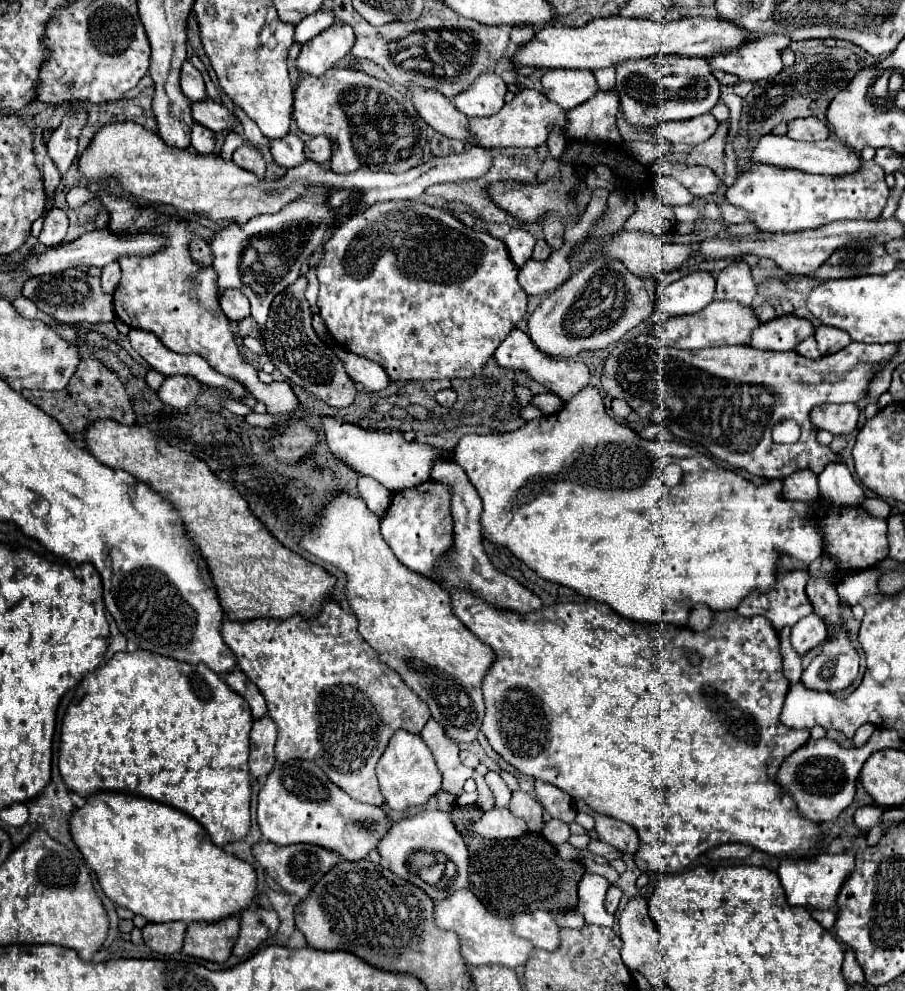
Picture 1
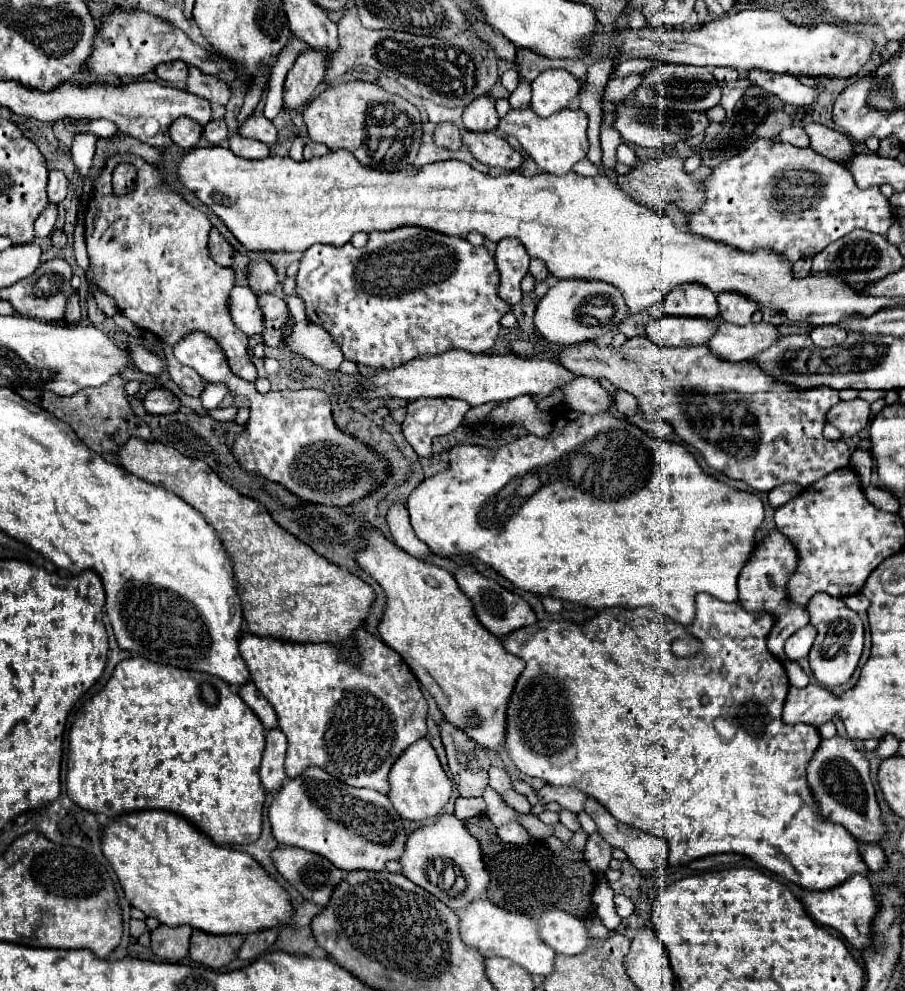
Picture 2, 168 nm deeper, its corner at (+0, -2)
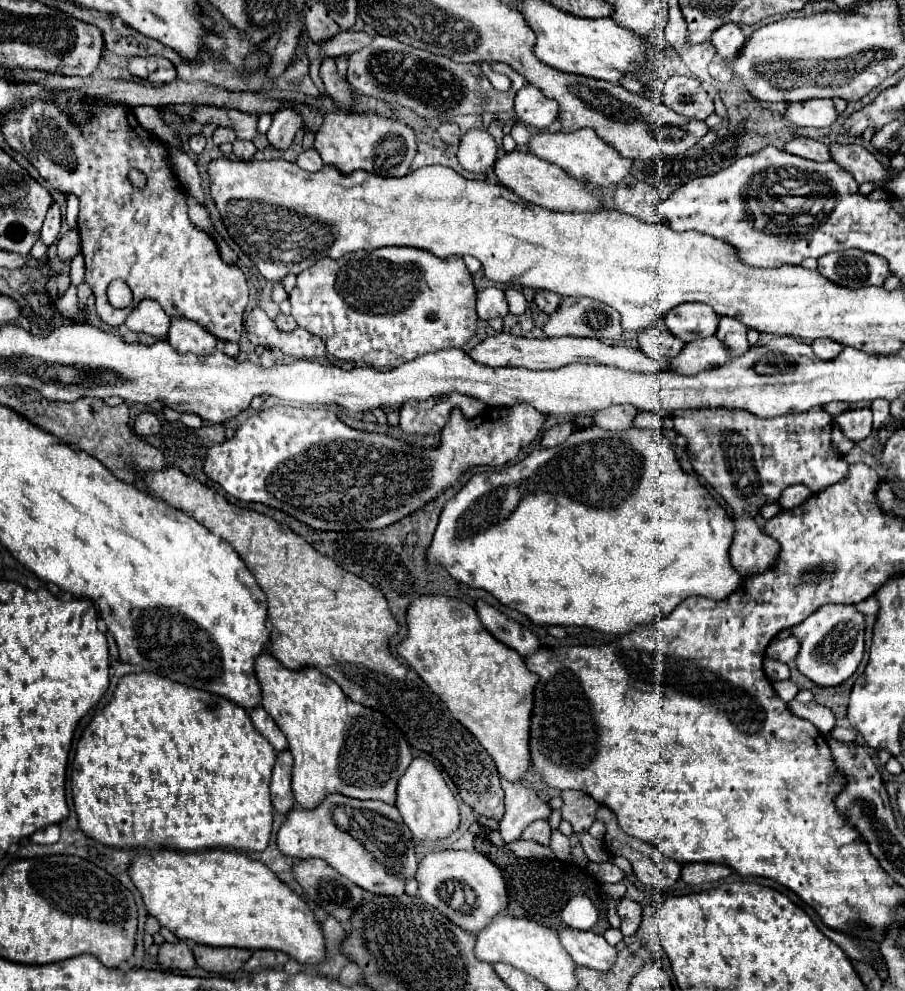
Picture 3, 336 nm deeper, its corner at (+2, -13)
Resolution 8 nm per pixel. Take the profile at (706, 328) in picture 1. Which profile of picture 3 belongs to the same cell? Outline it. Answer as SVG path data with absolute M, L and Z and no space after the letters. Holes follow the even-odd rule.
M662 322L642 330L638 334L638 344L642 344L640 350L654 360L666 360L678 356L684 346L684 342L680 338L674 338Z

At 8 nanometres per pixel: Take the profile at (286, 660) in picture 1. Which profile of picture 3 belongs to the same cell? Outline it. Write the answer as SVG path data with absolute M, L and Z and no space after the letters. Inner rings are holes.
M270 654L256 660L256 674L262 686L262 708L280 726L294 756L292 790L298 806L316 808L328 794L396 802L396 784L410 766L412 754L402 732L396 726L392 730L384 714L350 702L340 686L318 670L294 672Z

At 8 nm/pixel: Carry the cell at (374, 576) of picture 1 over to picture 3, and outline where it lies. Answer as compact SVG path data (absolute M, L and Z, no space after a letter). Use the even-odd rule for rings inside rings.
M422 596L414 600L408 610L408 636L398 644L398 654L420 674L434 694L446 704L450 714L458 718L488 750L502 778L520 782L532 770L530 758L530 716L534 708L534 686L538 676L526 668L516 650L504 646L484 628L476 610L460 600L448 596Z

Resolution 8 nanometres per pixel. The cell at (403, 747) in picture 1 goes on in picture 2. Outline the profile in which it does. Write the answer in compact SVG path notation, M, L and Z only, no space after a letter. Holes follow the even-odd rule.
M418 739L416 743L412 743L408 751L404 751L396 759L396 763L392 765L388 773L388 783L390 783L388 799L392 801L400 817L410 819L410 821L426 821L426 819L434 819L436 815L440 815L452 791L452 783L448 775L444 773L434 747L426 739Z

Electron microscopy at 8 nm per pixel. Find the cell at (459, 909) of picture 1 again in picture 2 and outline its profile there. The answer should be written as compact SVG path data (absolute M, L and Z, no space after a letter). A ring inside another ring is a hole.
M474 899L468 907L458 911L460 917L460 937L466 945L474 947L480 951L484 959L488 957L504 957L520 967L524 967L528 973L536 975L550 975L552 965L554 965L554 951L548 949L536 937L536 921L530 919L528 915L518 915L518 913L508 913L488 899Z

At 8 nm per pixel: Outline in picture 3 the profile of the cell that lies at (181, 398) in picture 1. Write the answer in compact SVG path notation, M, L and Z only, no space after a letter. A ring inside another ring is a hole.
M144 412L140 416L136 416L134 420L134 434L136 436L148 436L148 434L156 434L160 430L160 420L158 416Z

